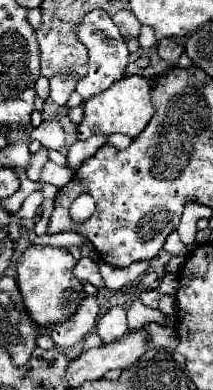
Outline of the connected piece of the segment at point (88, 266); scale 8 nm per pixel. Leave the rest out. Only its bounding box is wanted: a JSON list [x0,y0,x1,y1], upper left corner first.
[73,257,105,289]

